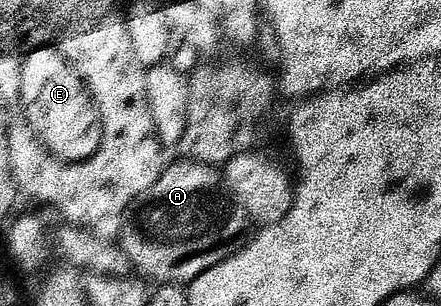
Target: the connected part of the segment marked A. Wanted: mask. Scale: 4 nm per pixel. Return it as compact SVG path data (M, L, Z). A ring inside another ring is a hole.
M178 160L175 166L167 165L160 180L126 207L120 245L139 275L159 278L162 284L189 284L201 271L243 250L251 237L248 212L225 177L203 162Z

